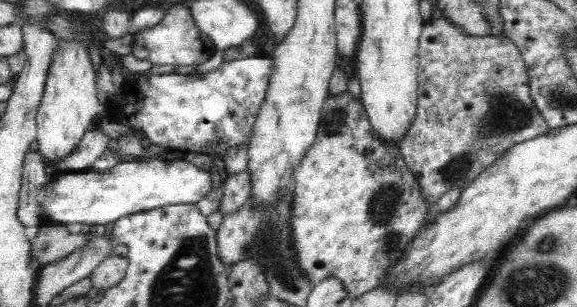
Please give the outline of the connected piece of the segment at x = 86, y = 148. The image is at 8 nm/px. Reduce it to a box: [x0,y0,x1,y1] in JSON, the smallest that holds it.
[62,126,109,172]

